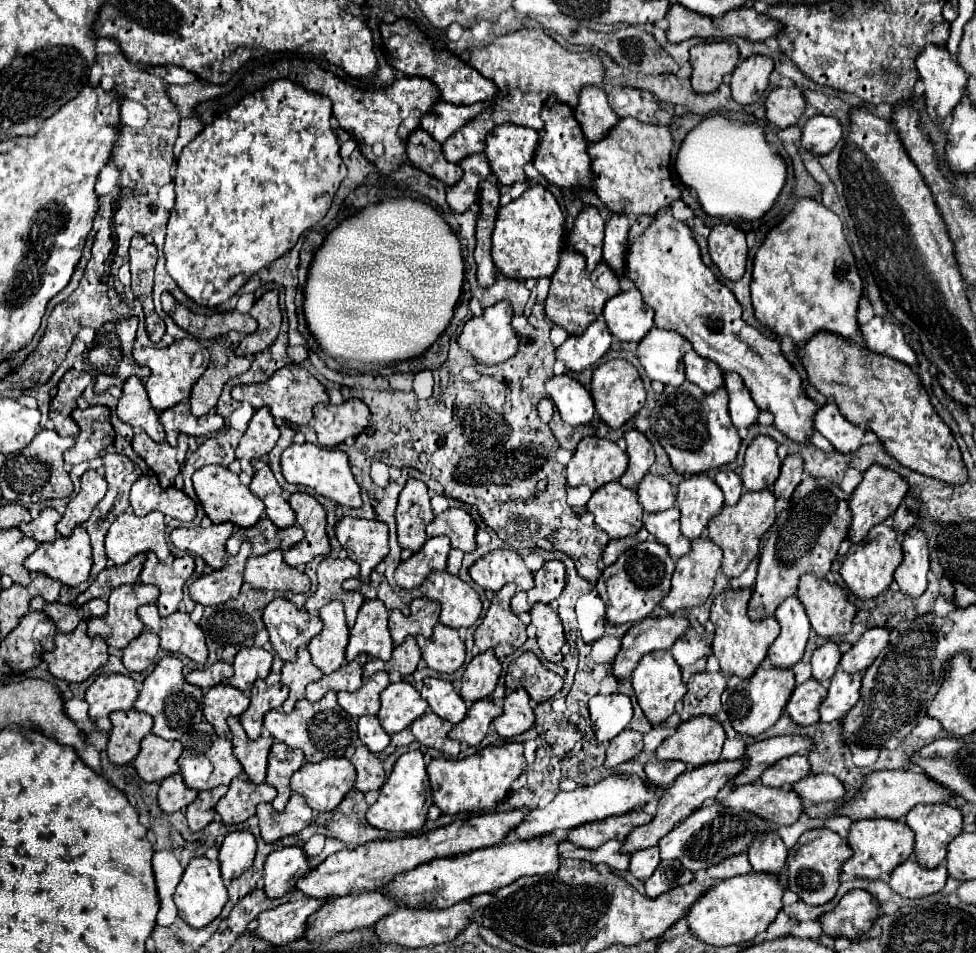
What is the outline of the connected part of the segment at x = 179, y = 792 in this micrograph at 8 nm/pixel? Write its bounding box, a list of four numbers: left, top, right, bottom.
[159,774,197,814]

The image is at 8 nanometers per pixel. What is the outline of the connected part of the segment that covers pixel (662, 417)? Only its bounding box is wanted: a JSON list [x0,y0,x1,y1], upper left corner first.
[649,382,741,476]

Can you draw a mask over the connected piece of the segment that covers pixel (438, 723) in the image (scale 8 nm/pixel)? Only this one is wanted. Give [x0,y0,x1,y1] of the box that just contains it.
[411,712,459,756]

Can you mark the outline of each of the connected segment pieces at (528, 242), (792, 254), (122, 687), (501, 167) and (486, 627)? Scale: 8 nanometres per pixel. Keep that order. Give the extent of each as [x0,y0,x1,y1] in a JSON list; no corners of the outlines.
[[493,186,565,280],[751,200,863,346],[85,674,137,732],[485,124,539,186],[475,584,527,658]]

